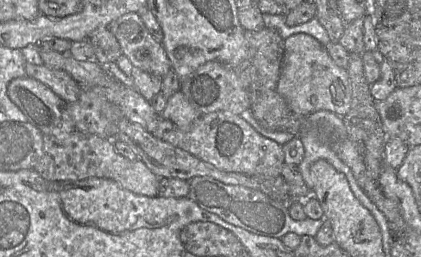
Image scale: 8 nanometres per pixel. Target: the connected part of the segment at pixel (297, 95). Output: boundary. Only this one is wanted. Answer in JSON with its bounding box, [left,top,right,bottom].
[276,34,351,117]

